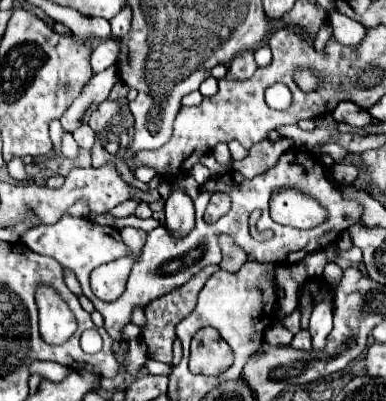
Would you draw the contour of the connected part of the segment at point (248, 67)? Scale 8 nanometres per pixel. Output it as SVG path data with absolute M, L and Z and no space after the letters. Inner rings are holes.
M247 51L247 55L239 55L239 59L235 59L235 71L229 71L237 81L245 81L255 73L257 65L253 59L253 51Z

